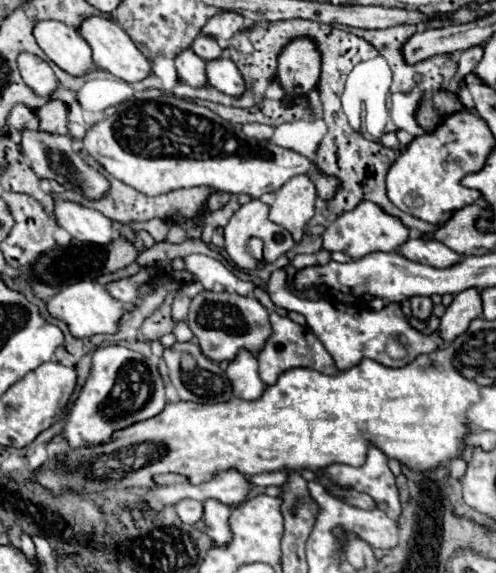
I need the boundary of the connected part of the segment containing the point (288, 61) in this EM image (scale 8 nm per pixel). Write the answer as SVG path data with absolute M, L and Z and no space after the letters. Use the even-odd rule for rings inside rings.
M297 38L285 46L279 56L277 82L281 84L289 104L297 96L307 96L319 84L321 56L309 38Z

